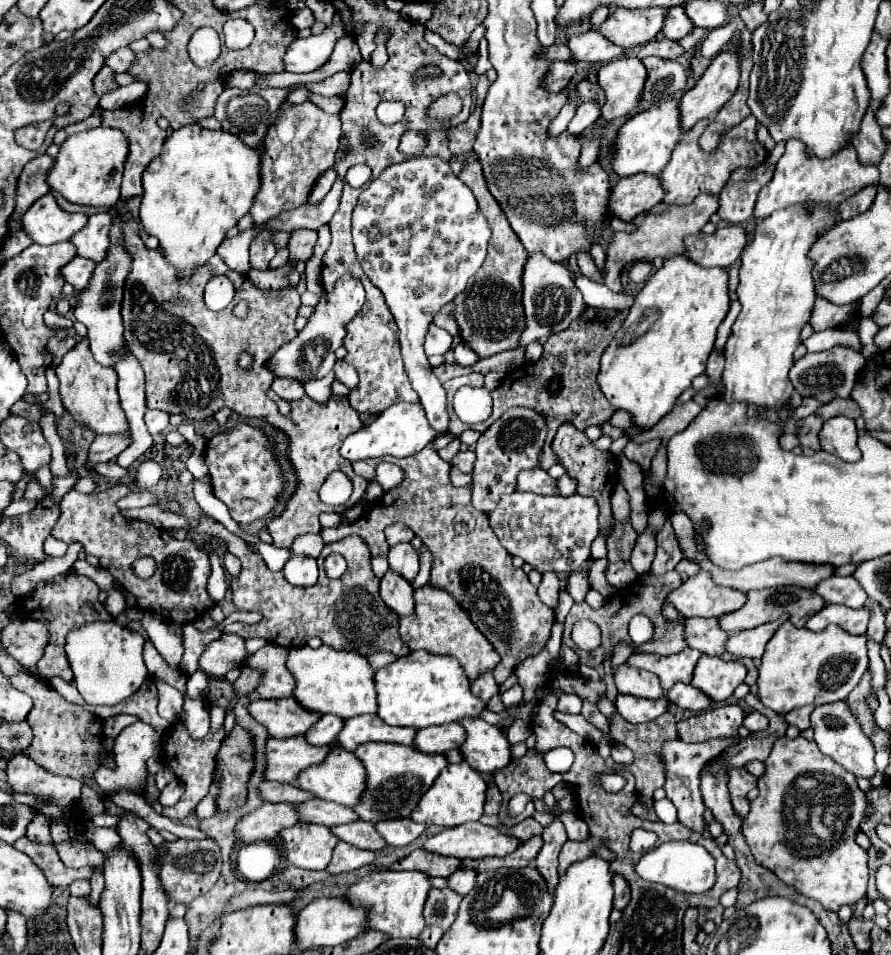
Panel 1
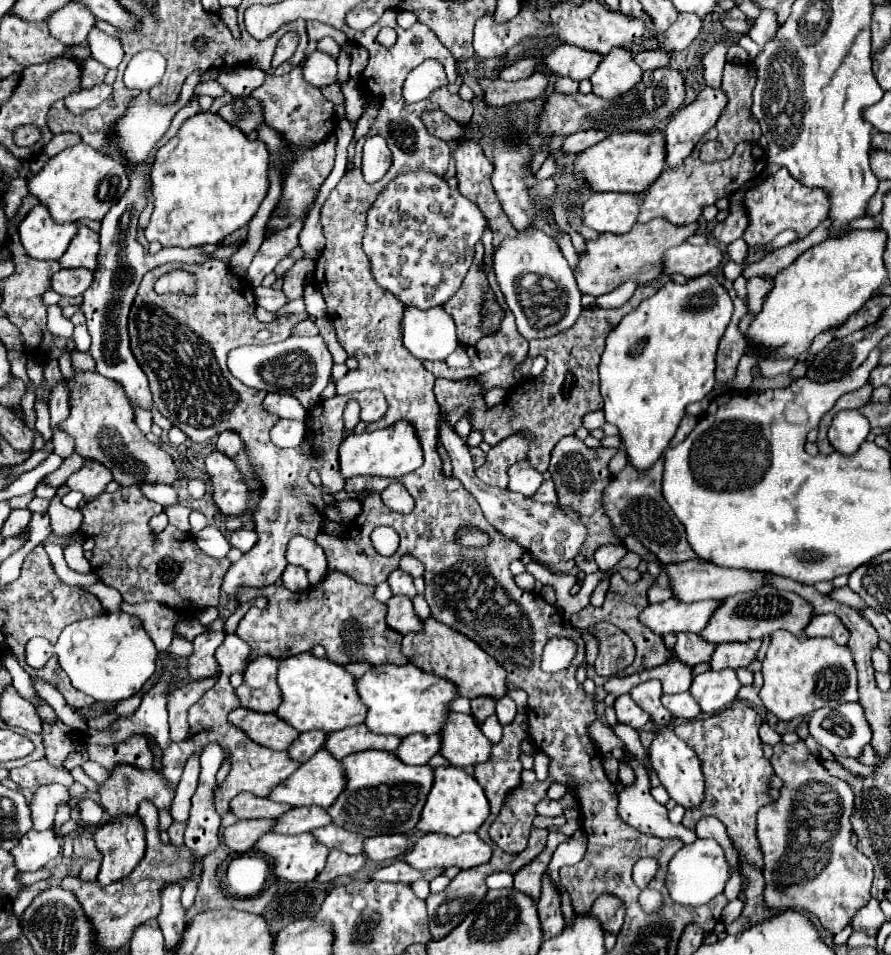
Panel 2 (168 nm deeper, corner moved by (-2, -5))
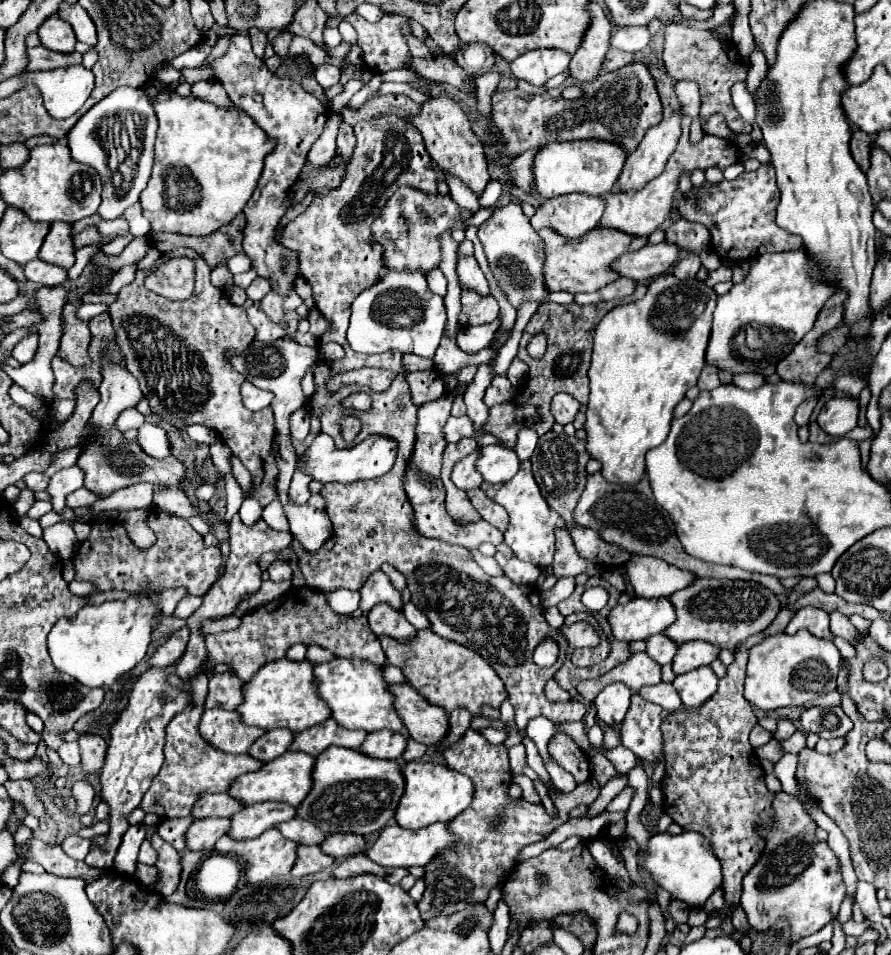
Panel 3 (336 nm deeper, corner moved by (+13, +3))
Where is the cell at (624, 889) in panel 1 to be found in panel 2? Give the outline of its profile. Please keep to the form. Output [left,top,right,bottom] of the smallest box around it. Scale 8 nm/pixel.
[589,894,625,934]

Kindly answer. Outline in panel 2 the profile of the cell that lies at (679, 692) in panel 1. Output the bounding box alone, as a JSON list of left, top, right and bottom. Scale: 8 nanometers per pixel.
[661,692,701,720]

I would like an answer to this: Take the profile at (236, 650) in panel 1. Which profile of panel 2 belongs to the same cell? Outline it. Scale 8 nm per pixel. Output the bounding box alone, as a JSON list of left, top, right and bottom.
[187,630,225,680]

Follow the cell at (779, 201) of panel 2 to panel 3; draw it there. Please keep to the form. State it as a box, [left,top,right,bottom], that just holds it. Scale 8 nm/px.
[678,164,802,260]

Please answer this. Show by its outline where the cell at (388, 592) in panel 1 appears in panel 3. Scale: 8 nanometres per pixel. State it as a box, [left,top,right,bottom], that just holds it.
[368,602,416,638]

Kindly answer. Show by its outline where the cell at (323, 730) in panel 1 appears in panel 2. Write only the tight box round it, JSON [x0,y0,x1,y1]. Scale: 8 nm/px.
[287,730,325,762]

